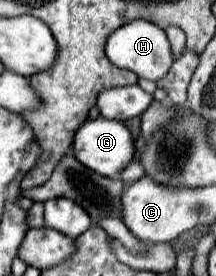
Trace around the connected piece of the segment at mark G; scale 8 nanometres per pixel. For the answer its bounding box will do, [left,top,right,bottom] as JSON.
[74,117,136,177]

